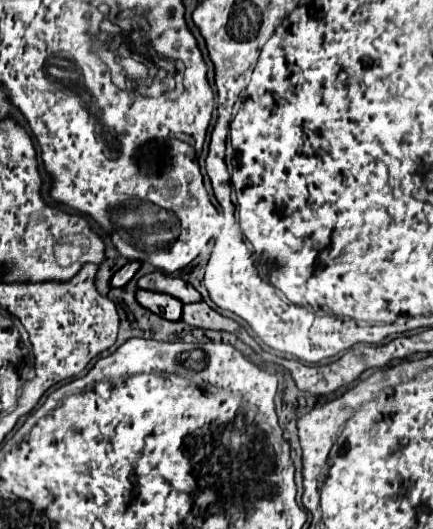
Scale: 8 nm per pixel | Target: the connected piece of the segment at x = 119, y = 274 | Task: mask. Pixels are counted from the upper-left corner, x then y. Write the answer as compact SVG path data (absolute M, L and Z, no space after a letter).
M132 261L132 263L126 263L120 271L116 271L114 275L112 275L112 279L110 279L110 285L112 287L124 287L132 277L134 277L134 273L138 271L138 267L140 267L140 263L138 261Z

